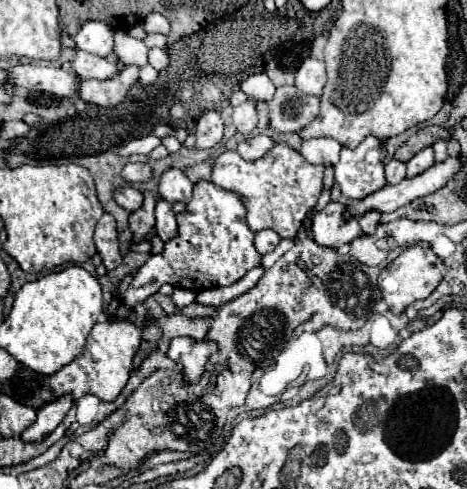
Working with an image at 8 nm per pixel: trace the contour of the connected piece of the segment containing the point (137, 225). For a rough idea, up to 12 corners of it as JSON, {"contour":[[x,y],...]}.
{"contour":[[145,193],[141,209],[129,217],[133,243],[155,227],[155,197]]}

